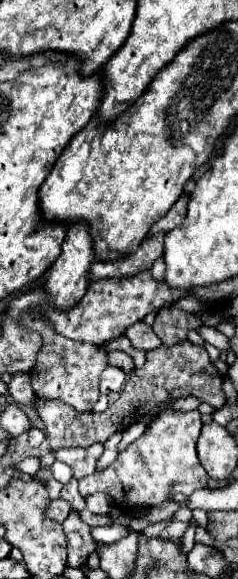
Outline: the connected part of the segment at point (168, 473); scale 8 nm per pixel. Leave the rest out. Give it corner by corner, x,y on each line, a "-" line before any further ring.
168,409
160,415
156,415
140,439
130,443
116,461
106,467
100,477
90,475
80,481
80,493
86,497
96,491
108,493
114,503
122,509
134,509
134,507
154,507
166,499
170,499
174,493
190,495
196,489
206,487
208,473
204,467
200,467
200,461
196,457
196,441
202,431
202,419
200,411
174,411

